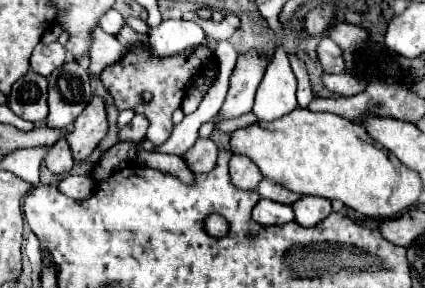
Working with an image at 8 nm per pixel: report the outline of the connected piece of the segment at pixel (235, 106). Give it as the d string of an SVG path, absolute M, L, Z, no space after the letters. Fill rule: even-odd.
M257 52L239 56L235 70L229 78L229 92L225 104L221 108L223 118L237 118L245 112L251 112L255 90L265 74L265 68L267 68L267 56L261 56Z

